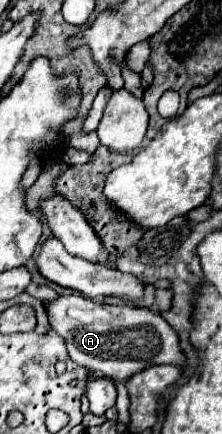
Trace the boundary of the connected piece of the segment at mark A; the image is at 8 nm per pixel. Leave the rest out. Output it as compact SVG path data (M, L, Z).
M84 295L58 297L46 305L52 329L66 339L68 355L82 367L108 375L120 383L150 365L180 365L184 355L176 331L154 311L134 305L94 303Z

